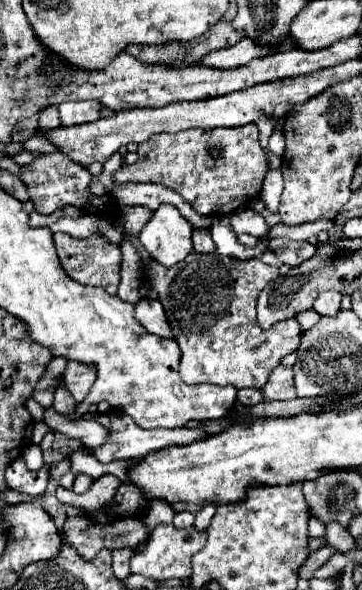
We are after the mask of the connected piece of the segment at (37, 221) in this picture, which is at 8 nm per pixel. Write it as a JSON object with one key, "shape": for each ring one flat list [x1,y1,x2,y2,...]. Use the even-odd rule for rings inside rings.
{"shape":[[55,210,53,214,49,214,49,216,45,216,45,214,39,214,39,212,31,212,31,228,41,228,41,226,45,226,45,228,49,228,53,222,57,222,59,218,65,218,65,212,63,210]]}

